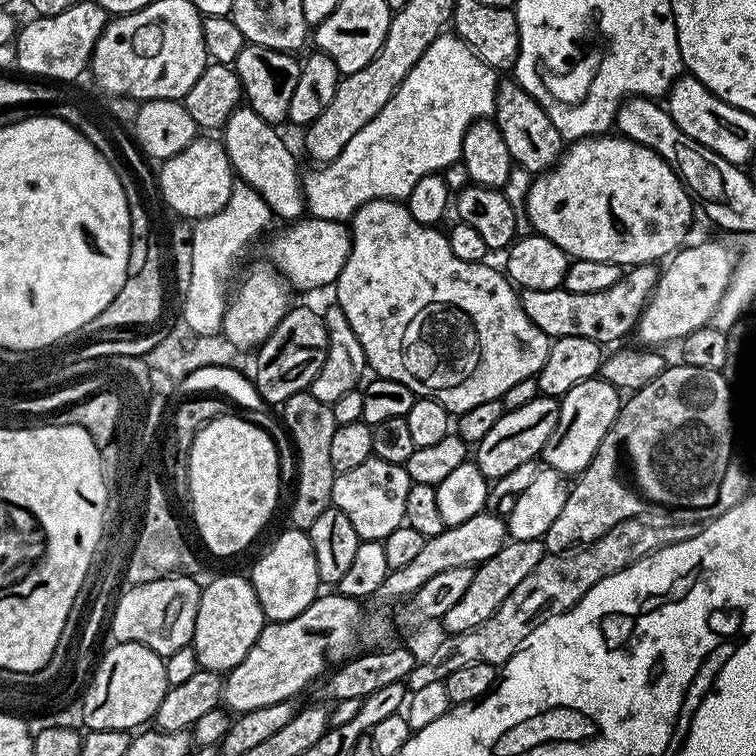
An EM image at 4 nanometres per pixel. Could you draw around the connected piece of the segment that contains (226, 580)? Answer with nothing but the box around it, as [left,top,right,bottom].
[191,575,266,674]

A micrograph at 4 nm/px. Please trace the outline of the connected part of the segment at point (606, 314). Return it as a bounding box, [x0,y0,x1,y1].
[519,283,629,346]

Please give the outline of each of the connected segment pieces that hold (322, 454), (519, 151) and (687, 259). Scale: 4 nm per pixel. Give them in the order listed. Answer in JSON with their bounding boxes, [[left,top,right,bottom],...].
[[282,390,338,530],[494,78,566,174],[634,240,736,346]]

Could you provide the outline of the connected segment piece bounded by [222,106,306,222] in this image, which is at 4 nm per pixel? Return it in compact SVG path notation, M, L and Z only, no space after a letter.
M241 106L230 114L230 118L222 129L222 143L228 161L232 163L233 173L243 183L248 184L254 190L260 192L260 197L270 206L273 217L284 219L284 222L295 222L305 215L306 205L304 203L304 189L302 187L302 172L296 169L296 156L288 149L288 144L279 136L277 129L262 119L254 109Z

